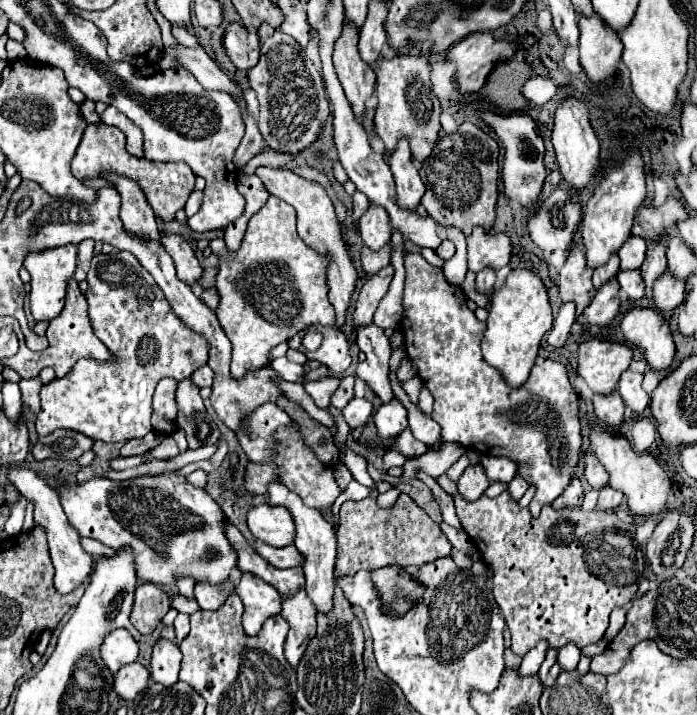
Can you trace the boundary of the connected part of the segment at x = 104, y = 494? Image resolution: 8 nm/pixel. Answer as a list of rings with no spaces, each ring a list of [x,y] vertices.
[[[171,472],[123,482],[93,478],[85,484],[61,486],[61,506],[69,524],[79,532],[79,536],[95,538],[115,550],[121,546],[131,546],[139,582],[175,586],[177,576],[193,576],[195,582],[205,580],[209,584],[225,584],[225,580],[231,578],[231,570],[237,568],[237,550],[225,536],[227,518],[221,506],[203,488],[193,488],[185,482],[185,478]]]

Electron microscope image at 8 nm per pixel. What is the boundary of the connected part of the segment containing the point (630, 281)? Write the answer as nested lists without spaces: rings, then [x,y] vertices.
[[[621,270],[617,274],[617,282],[619,282],[619,290],[625,292],[625,296],[629,300],[639,300],[643,296],[643,290],[645,290],[645,284],[643,284],[643,278],[641,278],[641,272],[639,270]]]

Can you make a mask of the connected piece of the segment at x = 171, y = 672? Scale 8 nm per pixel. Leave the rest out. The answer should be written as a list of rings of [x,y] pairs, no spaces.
[[[159,638],[153,646],[153,658],[151,658],[151,678],[163,686],[173,686],[177,682],[181,664],[181,652],[175,642],[169,642],[165,638]]]

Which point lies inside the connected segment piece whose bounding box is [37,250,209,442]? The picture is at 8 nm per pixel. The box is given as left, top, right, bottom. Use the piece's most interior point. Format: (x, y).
(108, 402)

